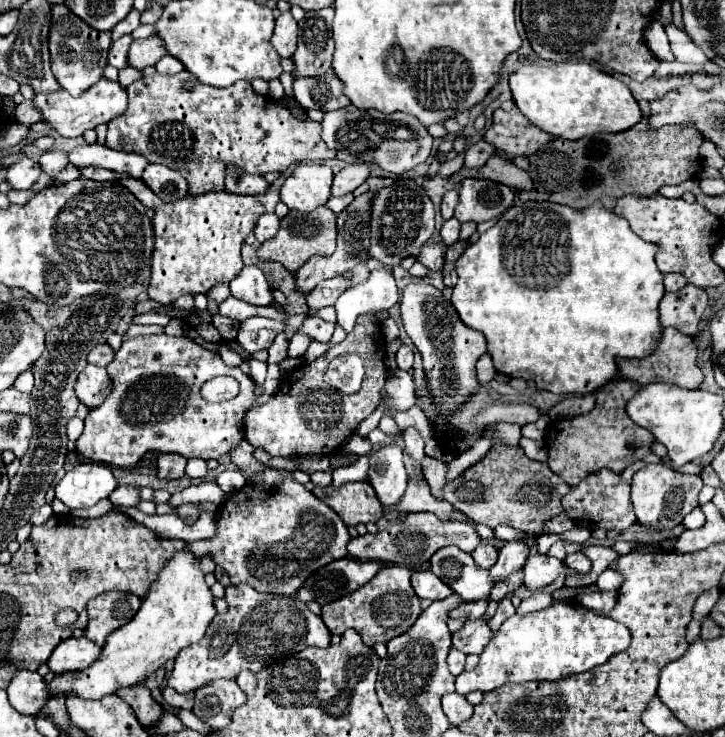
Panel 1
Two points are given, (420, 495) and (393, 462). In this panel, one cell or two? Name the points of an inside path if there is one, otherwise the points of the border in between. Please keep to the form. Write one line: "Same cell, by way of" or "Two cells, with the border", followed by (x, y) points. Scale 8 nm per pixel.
Two cells, with the border (384, 513), (396, 510), (408, 486), (408, 474), (404, 465), (403, 451), (396, 444)

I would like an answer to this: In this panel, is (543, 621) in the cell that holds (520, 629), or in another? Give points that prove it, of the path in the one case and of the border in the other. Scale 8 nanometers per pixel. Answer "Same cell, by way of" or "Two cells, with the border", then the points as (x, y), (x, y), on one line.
Same cell, by way of (521, 629)

